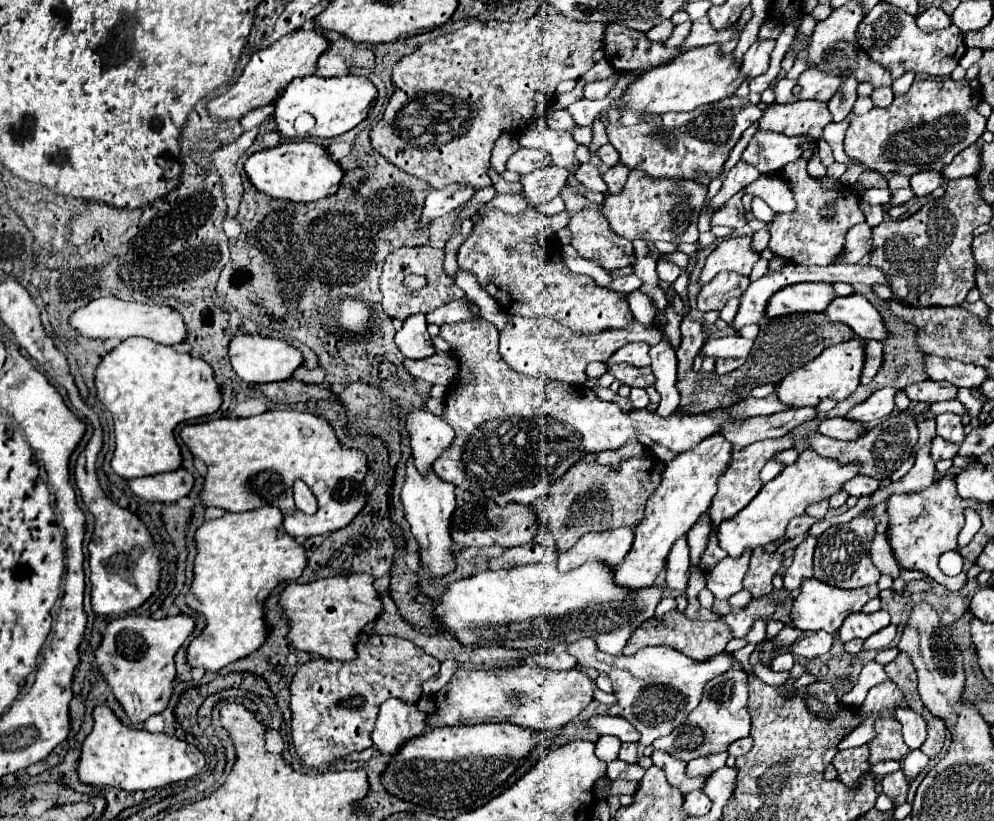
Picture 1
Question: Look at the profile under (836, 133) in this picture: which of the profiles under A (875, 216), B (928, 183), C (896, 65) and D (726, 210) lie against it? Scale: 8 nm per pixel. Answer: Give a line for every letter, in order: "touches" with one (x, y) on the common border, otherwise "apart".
A: apart
B: apart
C: apart
D: apart

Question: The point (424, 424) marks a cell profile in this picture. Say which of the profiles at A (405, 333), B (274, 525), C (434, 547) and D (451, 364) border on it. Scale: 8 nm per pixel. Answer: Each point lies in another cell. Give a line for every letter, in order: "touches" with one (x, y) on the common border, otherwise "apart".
A: apart
B: apart
C: touches (417, 467)
D: apart

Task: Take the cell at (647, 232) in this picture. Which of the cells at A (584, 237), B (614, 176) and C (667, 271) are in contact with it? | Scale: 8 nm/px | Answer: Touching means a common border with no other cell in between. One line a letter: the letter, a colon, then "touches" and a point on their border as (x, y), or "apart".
A: touches (612, 228)
B: touches (622, 188)
C: apart

